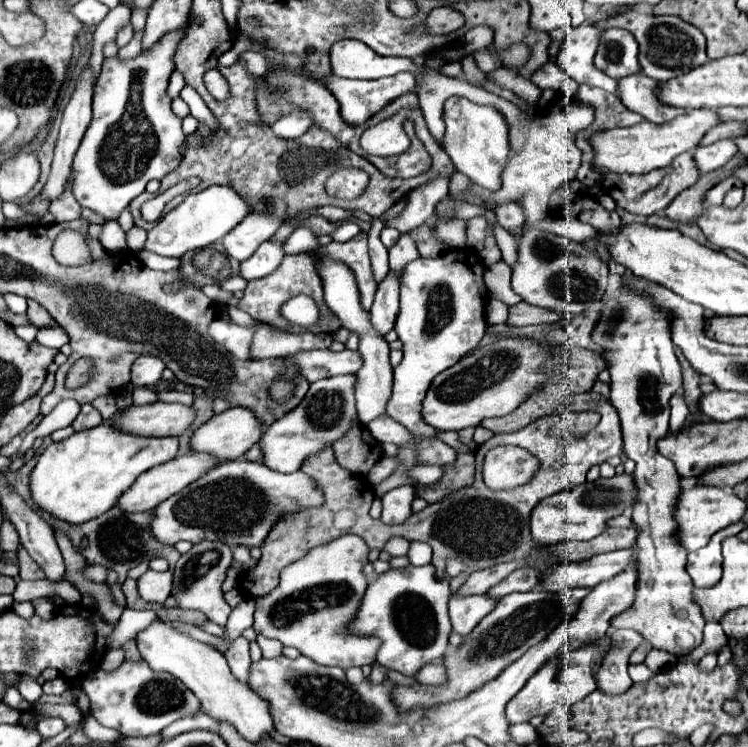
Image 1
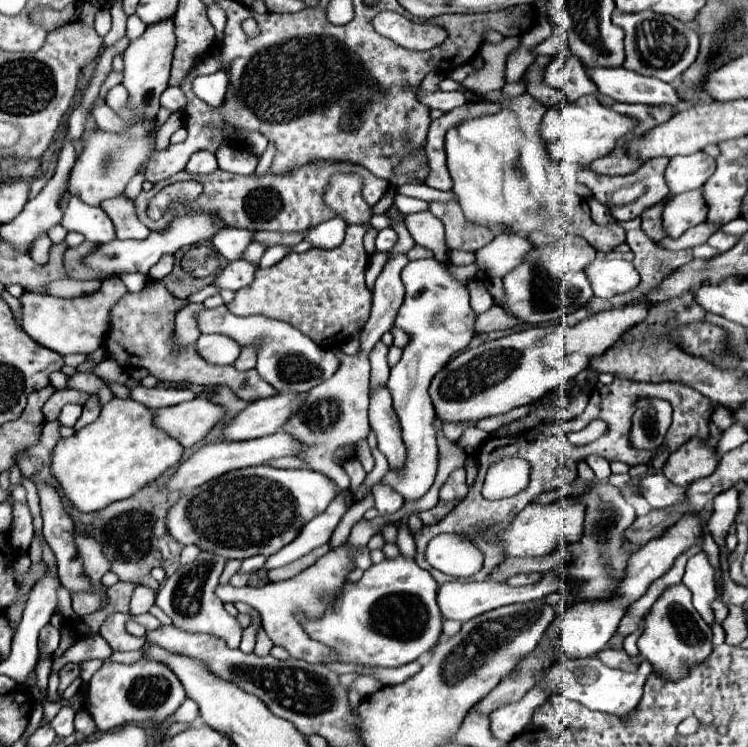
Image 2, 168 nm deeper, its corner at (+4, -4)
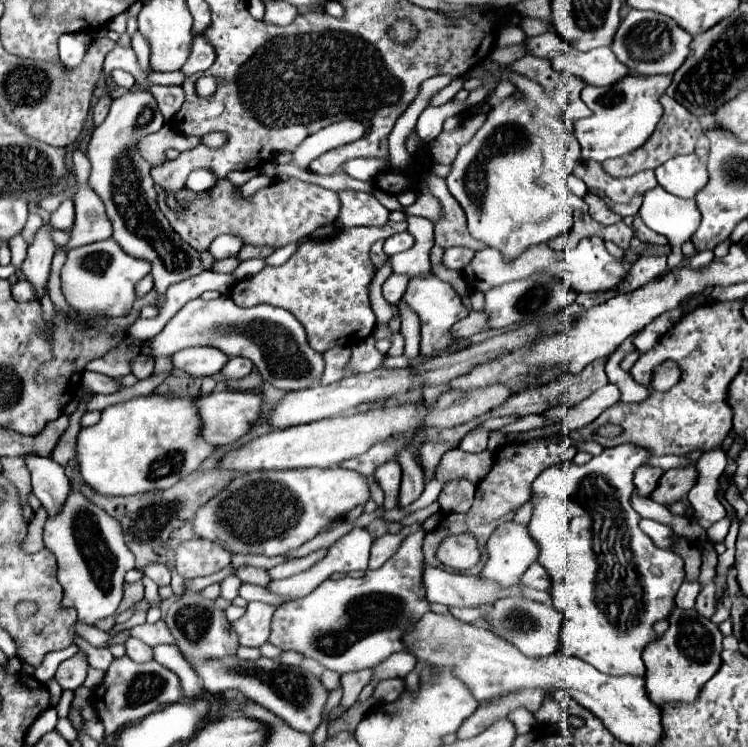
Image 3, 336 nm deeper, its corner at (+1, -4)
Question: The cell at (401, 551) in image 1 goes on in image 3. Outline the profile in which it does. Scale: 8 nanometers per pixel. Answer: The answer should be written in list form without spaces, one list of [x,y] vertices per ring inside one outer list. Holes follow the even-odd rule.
[[[432,479],[432,481],[430,481],[426,487],[424,487],[422,495],[420,495],[420,497],[418,497],[418,499],[416,499],[412,505],[402,507],[402,511],[406,511],[406,513],[414,513],[414,511],[418,511],[418,509],[424,509],[424,507],[432,505],[432,503],[438,499],[438,495],[440,495],[442,487],[444,487],[444,483],[442,483],[442,481]]]

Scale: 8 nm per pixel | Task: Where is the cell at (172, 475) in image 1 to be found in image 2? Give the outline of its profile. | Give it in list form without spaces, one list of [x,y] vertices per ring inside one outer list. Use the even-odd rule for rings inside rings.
[[[285,431],[267,435],[267,437],[261,437],[261,439],[241,441],[241,443],[229,443],[229,441],[211,443],[211,445],[201,447],[189,459],[181,461],[181,465],[175,469],[175,475],[169,479],[167,487],[179,489],[179,491],[189,491],[189,489],[195,489],[195,487],[199,487],[199,485],[203,485],[211,479],[217,479],[217,477],[229,473],[229,471],[241,469],[241,467],[257,467],[257,465],[269,463],[271,459],[279,459],[279,457],[285,457],[285,455],[299,455],[301,449],[303,449],[303,443],[297,437],[293,437]]]

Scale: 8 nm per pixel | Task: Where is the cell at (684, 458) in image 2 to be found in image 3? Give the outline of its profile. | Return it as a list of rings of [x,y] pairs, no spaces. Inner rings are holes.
[[[696,465],[668,469],[660,479],[660,487],[656,489],[656,495],[650,495],[650,499],[662,505],[672,505],[680,501],[692,489],[692,485],[696,485],[696,481],[698,481]]]

